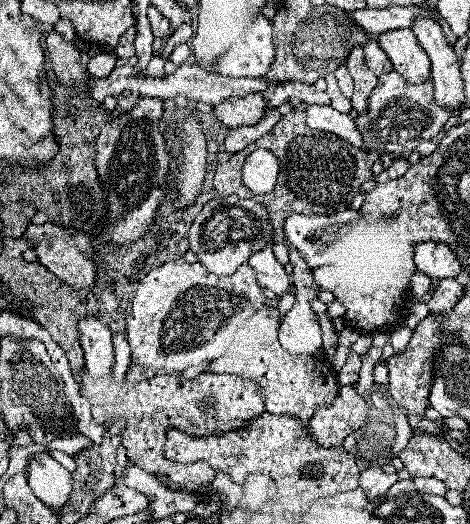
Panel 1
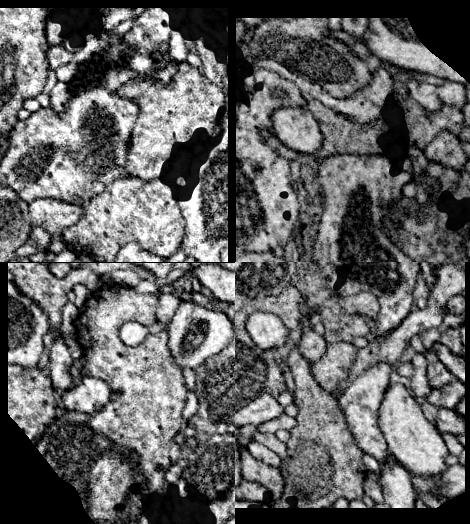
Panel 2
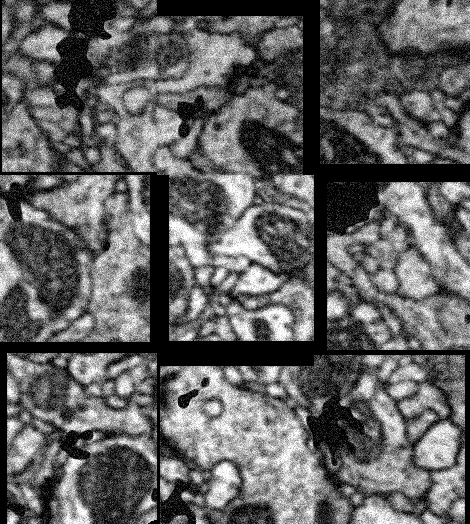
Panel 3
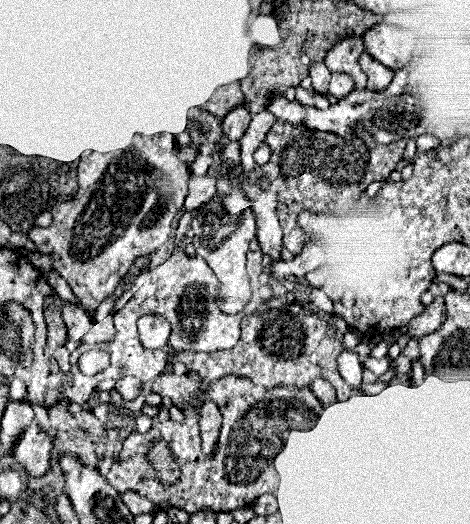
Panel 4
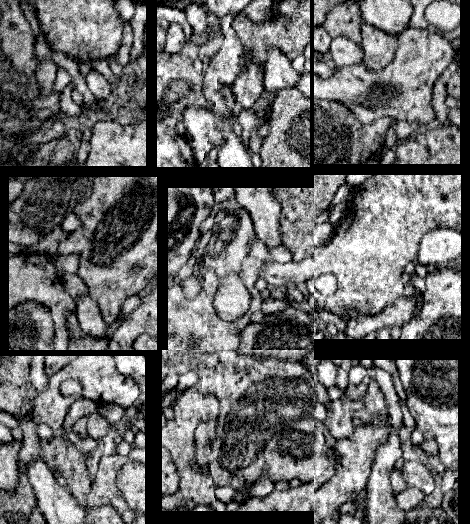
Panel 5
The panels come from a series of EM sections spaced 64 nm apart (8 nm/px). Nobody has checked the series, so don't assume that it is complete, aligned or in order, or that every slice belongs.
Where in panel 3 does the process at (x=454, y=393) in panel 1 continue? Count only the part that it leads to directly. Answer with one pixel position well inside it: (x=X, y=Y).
(x=105, y=485)

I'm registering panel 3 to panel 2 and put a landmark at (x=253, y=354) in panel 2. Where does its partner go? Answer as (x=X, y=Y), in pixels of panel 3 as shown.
(x=341, y=328)

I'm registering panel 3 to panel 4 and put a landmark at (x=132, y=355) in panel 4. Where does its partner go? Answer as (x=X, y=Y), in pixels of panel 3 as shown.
(x=143, y=141)

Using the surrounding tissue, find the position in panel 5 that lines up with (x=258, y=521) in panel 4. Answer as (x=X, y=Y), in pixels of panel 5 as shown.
(x=253, y=502)

